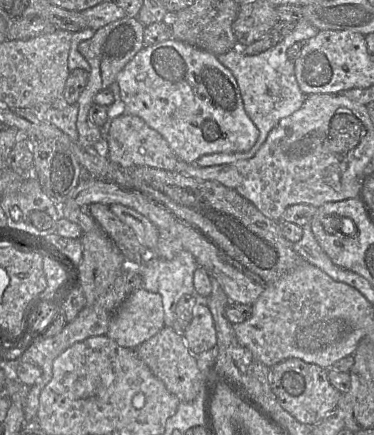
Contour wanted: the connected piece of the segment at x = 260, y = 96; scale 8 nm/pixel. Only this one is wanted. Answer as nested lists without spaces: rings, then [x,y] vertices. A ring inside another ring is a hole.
[[[304,18],[296,22],[292,32],[285,36],[278,44],[268,50],[257,54],[244,54],[240,47],[234,48],[217,58],[221,64],[234,75],[244,109],[259,130],[259,137],[250,151],[243,152],[243,158],[252,158],[261,148],[269,132],[282,118],[290,116],[304,103],[307,95],[304,94],[296,80],[294,61],[287,57],[287,50],[298,41],[307,41],[318,34],[320,30]]]

